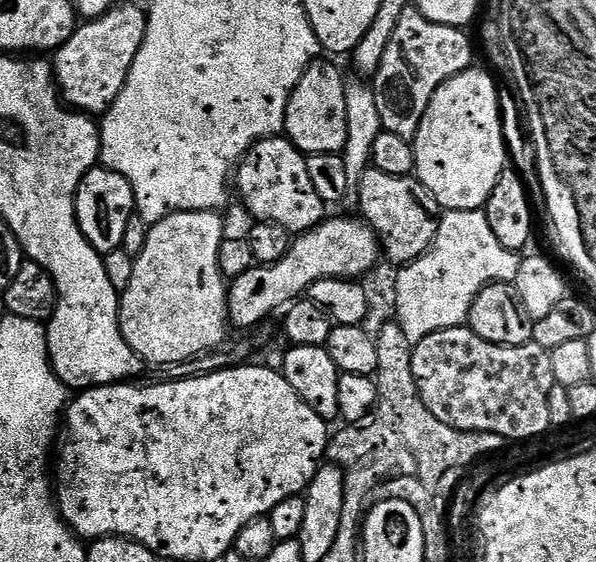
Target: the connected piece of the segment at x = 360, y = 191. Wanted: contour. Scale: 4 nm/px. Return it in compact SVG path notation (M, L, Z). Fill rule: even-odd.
M373 165L367 167L356 188L361 218L370 224L378 235L380 251L397 265L415 263L425 251L429 251L438 232L438 220L444 209L428 193L428 189L416 177L392 177L392 173L380 173Z

